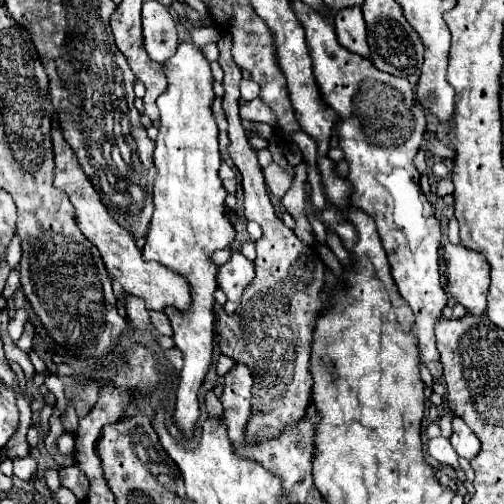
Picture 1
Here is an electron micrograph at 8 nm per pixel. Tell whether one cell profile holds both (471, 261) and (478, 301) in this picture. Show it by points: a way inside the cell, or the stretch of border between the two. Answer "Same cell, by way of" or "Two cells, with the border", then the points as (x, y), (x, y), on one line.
Same cell, by way of (473, 280)

